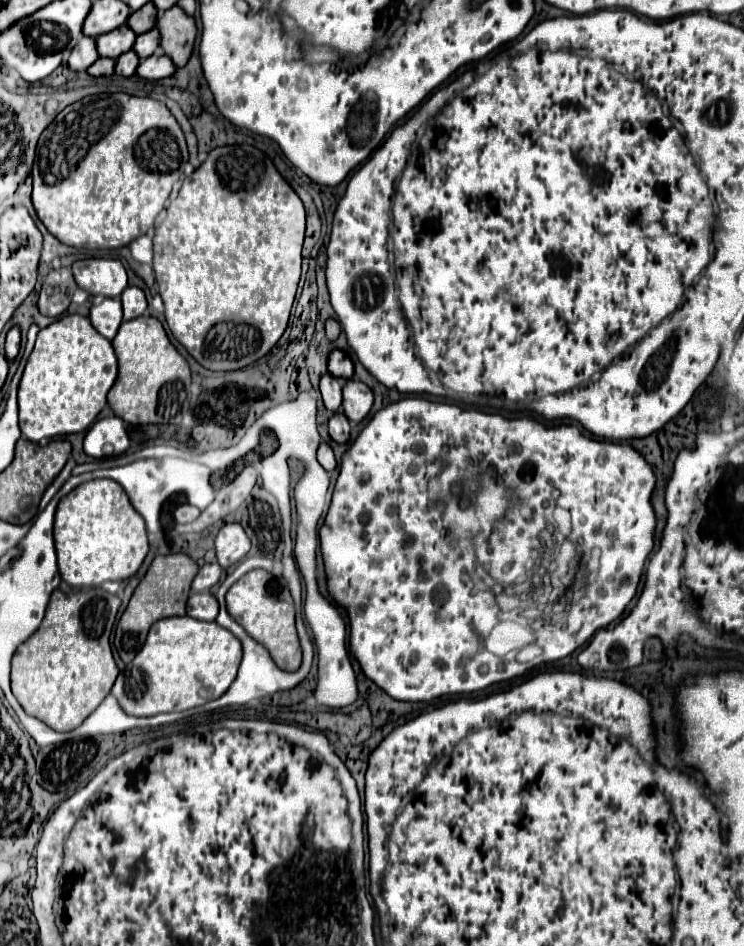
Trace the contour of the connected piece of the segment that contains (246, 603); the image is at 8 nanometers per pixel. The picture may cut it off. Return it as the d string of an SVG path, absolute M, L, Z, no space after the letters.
M254 569L246 573L228 589L226 609L230 617L234 617L236 623L242 625L252 639L268 649L270 657L282 671L296 671L300 667L302 651L294 627L294 603L282 575L274 575L264 569Z

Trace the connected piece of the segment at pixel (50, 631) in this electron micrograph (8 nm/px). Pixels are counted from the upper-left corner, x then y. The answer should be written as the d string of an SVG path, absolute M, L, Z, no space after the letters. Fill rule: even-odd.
M100 587L62 593L54 591L38 631L18 647L12 659L12 693L24 711L54 731L72 731L110 693L118 665L110 651L110 633L120 597Z

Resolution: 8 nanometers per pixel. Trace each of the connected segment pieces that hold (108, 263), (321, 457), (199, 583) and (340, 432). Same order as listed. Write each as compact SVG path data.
M82 259L72 265L76 285L90 295L118 297L126 289L126 269L118 259Z
M326 441L320 443L318 447L318 463L326 469L326 471L332 471L336 467L336 459L334 459L334 453L330 449L330 445Z
M214 561L214 563L206 563L204 567L200 567L196 579L192 581L192 591L200 593L200 591L210 591L222 577L222 567Z
M342 411L334 413L328 421L328 431L330 431L330 437L338 443L346 443L348 437L350 437L350 421L346 419L346 415Z

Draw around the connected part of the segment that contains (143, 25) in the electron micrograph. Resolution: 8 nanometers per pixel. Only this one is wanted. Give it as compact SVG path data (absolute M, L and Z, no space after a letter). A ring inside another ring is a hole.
M146 3L144 7L140 7L138 11L134 11L134 13L130 15L130 19L126 21L126 25L128 25L132 31L136 31L136 35L140 35L140 33L150 31L150 29L154 27L156 15L158 15L158 11L156 11L154 3ZM152 17L154 17L154 23L152 23Z

